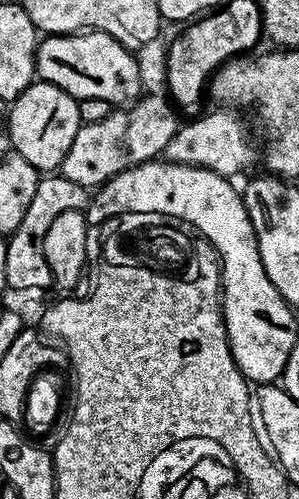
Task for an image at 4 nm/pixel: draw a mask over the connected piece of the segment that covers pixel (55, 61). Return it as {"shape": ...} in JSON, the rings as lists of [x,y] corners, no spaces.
{"shape":[[[81,31],[45,36],[36,46],[36,77],[49,81],[77,101],[102,99],[113,107],[124,107],[141,96],[137,54],[105,33]]]}

